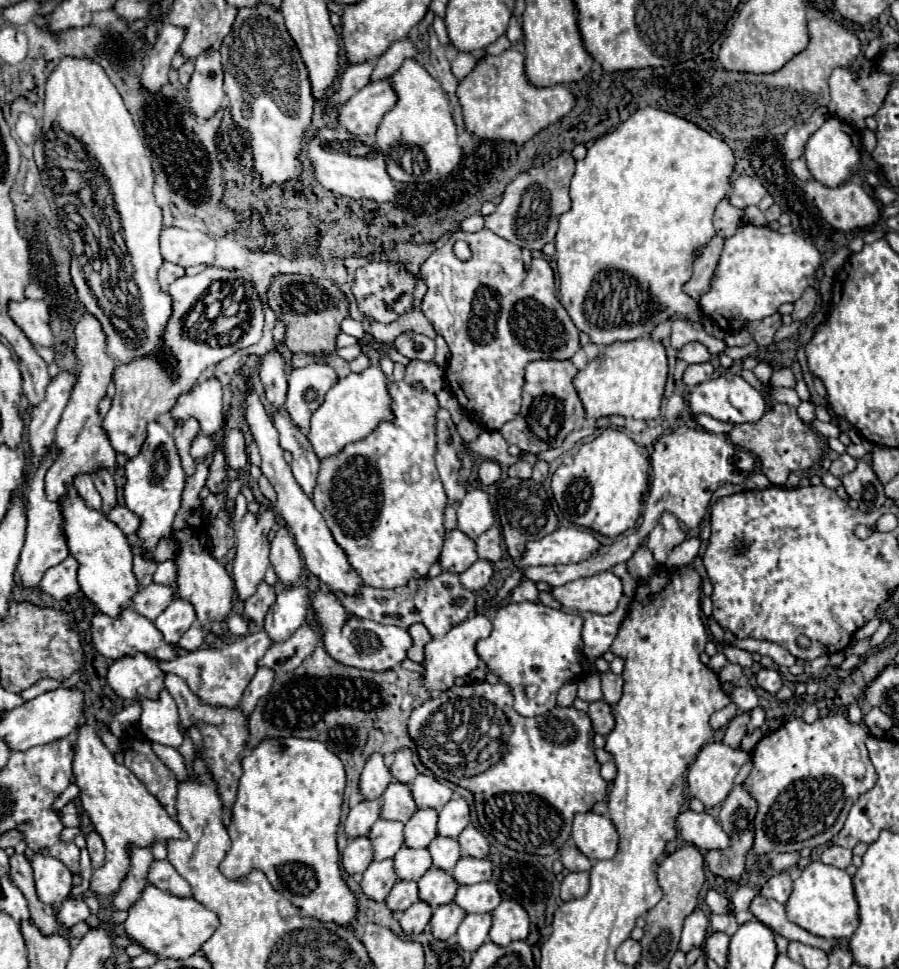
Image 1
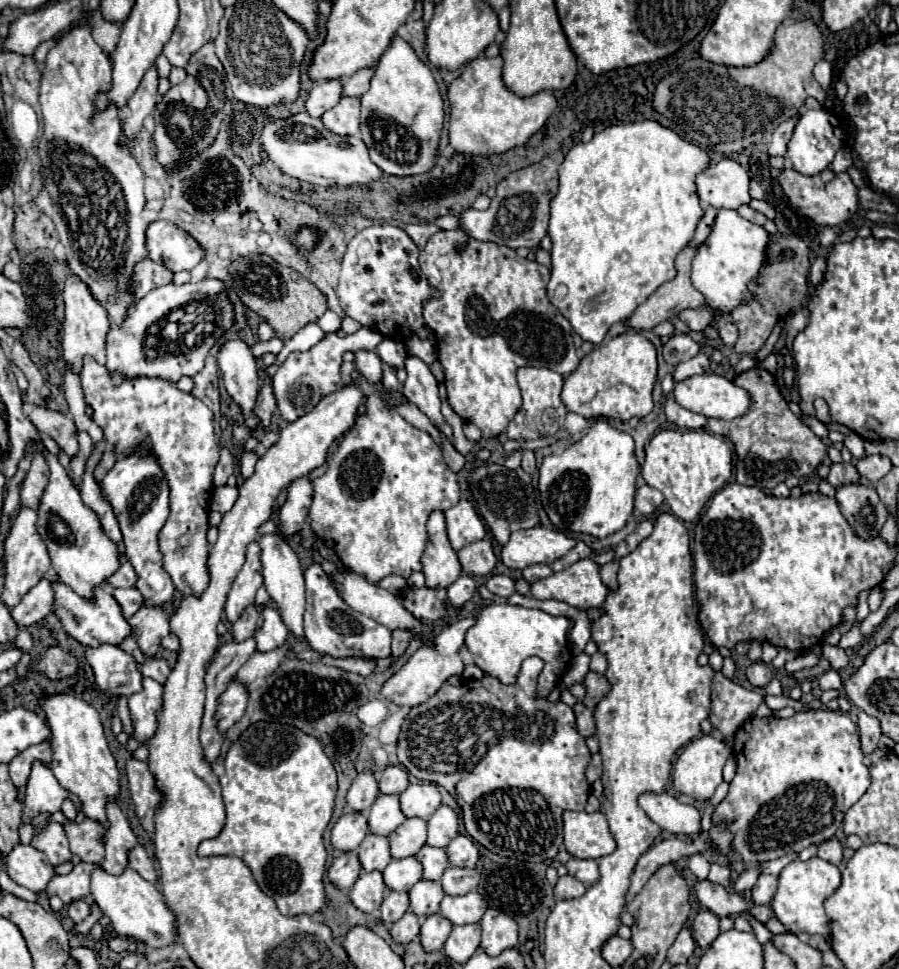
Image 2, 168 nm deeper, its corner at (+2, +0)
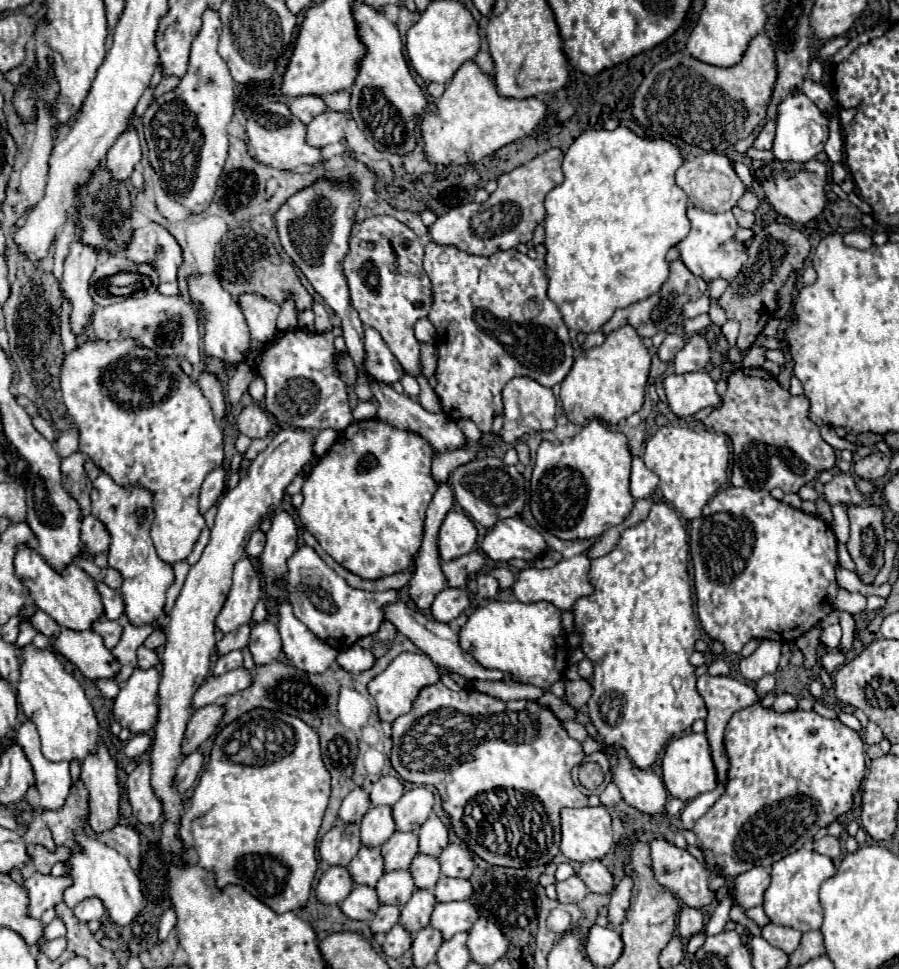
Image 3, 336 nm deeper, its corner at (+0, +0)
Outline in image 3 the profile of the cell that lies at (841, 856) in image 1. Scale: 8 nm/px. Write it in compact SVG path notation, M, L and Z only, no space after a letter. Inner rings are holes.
M826 834L826 836L818 838L818 840L814 840L814 850L834 860L834 858L840 856L840 842L838 842L838 838Z

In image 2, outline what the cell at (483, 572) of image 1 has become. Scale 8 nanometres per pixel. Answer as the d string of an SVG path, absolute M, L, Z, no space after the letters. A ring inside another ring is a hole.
M462 574L454 584L448 586L448 602L456 608L464 606L476 590L478 590L476 576L474 574Z

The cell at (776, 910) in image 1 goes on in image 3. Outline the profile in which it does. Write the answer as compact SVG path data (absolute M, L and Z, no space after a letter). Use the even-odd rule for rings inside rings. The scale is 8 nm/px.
M652 838L650 840L650 858L652 858L654 878L658 880L658 884L668 888L686 906L702 908L702 906L708 906L714 902L714 892L710 892L710 888L708 888L708 868L702 862L698 862L692 854L674 846L672 842L668 842L664 838Z

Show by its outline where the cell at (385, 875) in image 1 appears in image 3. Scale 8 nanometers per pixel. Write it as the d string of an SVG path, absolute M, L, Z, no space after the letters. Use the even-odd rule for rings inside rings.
M356 884L348 898L340 904L340 910L344 912L346 918L352 920L362 920L362 922L372 922L372 914L376 914L380 902L376 896L376 890L370 886Z

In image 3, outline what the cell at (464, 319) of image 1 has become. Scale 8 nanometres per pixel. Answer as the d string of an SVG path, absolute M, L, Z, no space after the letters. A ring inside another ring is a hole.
M430 242L424 254L424 270L432 280L432 308L428 320L436 326L436 388L444 414L452 420L468 418L482 432L490 432L494 412L502 412L502 388L516 376L532 378L544 386L560 384L572 368L574 350L570 346L568 328L558 306L546 296L546 264L530 260L516 248L496 252L488 258L464 254L454 246L438 246Z

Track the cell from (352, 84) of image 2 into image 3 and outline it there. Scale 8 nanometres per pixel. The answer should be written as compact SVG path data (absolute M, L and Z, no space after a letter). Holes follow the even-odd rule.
M336 92L336 94L328 94L322 98L324 104L328 106L328 110L334 112L344 112L350 106L350 92Z

